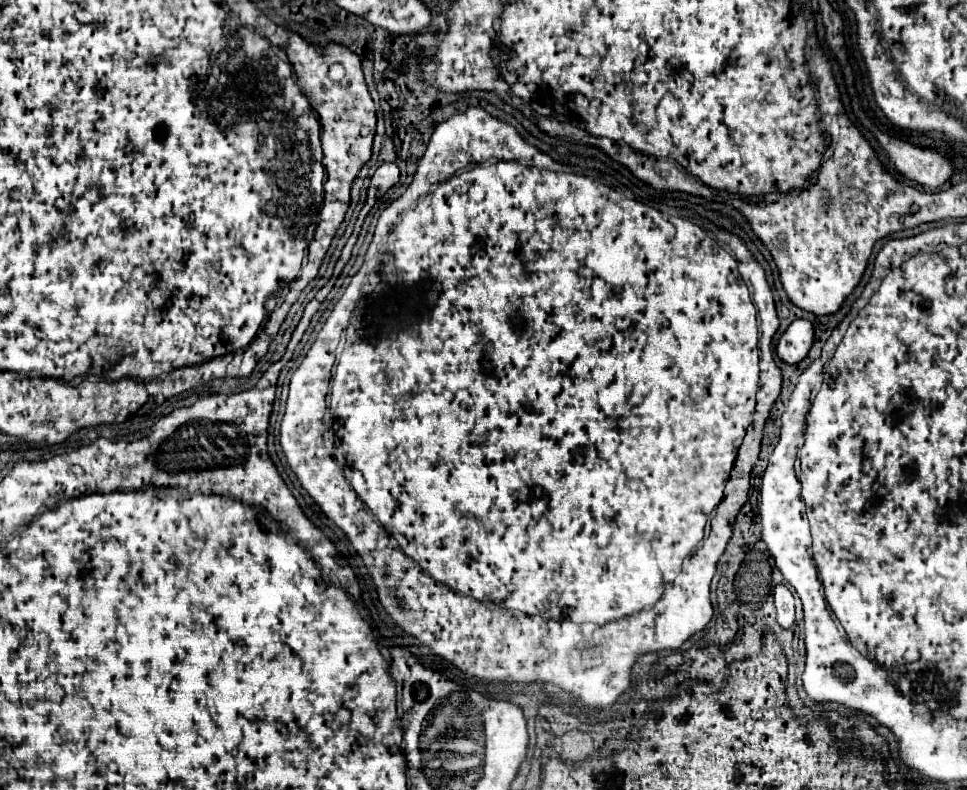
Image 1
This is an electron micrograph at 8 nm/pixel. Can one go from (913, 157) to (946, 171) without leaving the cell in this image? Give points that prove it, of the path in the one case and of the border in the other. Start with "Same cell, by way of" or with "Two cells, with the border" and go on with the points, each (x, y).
Same cell, by way of (945, 164)

